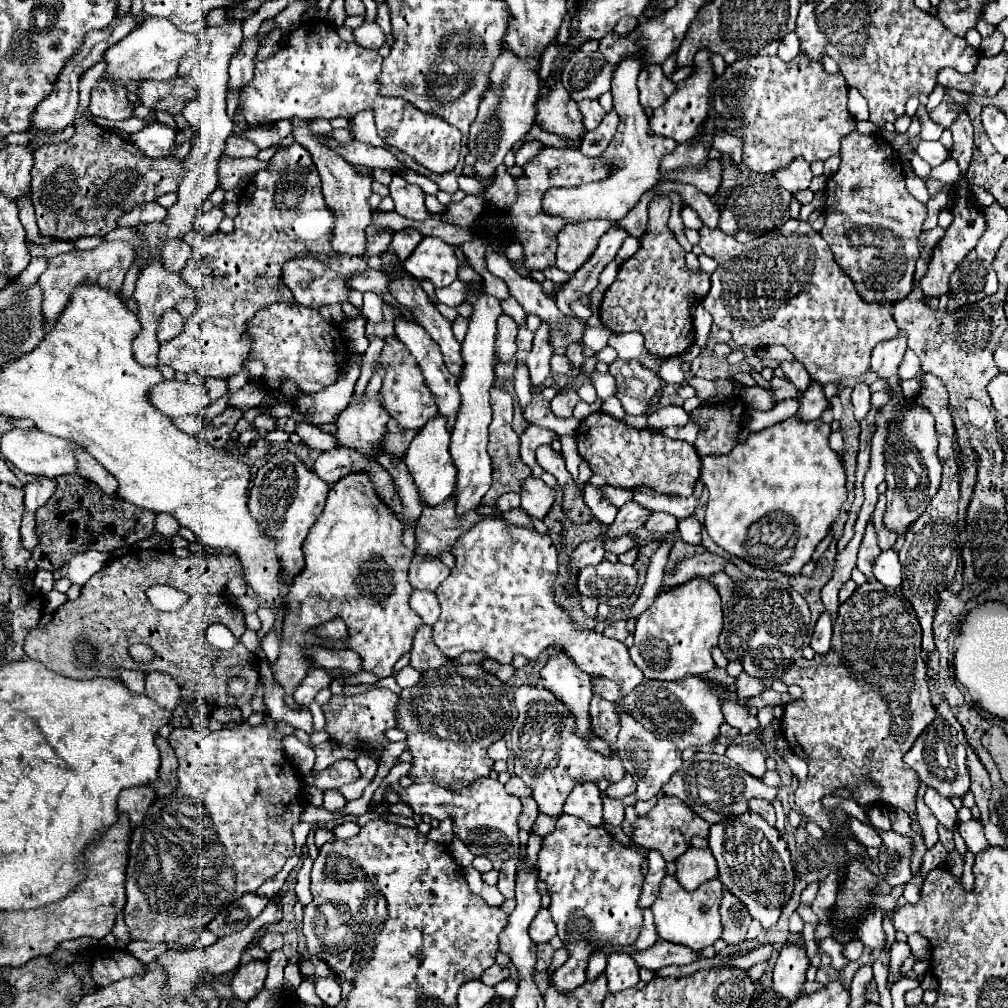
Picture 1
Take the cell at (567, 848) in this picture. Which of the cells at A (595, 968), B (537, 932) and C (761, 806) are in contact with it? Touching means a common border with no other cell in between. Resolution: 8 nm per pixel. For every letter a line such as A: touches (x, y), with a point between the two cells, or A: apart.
A: touches (587, 964)
B: touches (552, 920)
C: apart

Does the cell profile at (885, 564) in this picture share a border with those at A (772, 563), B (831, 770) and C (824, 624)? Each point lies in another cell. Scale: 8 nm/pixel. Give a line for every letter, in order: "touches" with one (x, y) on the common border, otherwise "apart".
A: apart
B: touches (886, 585)
C: apart

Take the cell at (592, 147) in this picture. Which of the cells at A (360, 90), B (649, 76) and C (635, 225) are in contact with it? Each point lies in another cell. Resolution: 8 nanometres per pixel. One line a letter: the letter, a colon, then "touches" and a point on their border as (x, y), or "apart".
A: apart
B: apart
C: apart

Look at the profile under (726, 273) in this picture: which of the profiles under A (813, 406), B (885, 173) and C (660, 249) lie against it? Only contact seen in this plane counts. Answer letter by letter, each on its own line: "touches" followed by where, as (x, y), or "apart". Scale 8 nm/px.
A: touches (817, 381)
B: touches (848, 275)
C: touches (710, 286)

